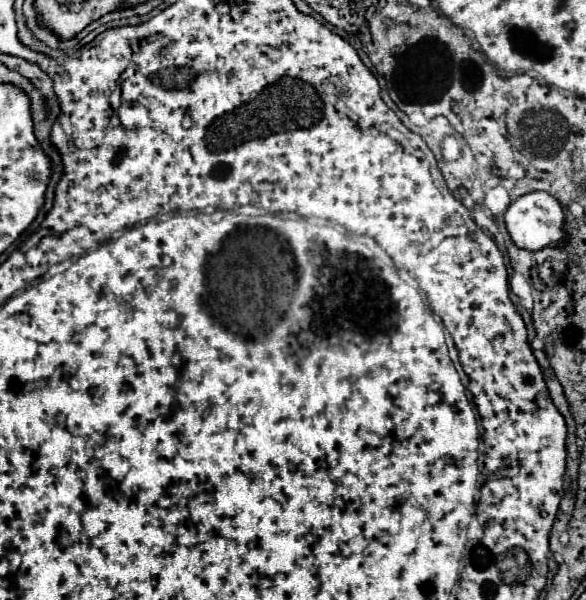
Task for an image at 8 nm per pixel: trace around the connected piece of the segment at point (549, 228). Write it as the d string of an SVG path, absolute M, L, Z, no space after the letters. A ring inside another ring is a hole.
M528 192L514 200L506 214L504 214L506 230L512 238L512 242L522 248L522 250L542 250L548 246L566 246L568 244L568 232L562 228L564 226L564 208L560 202L548 194L548 192Z

